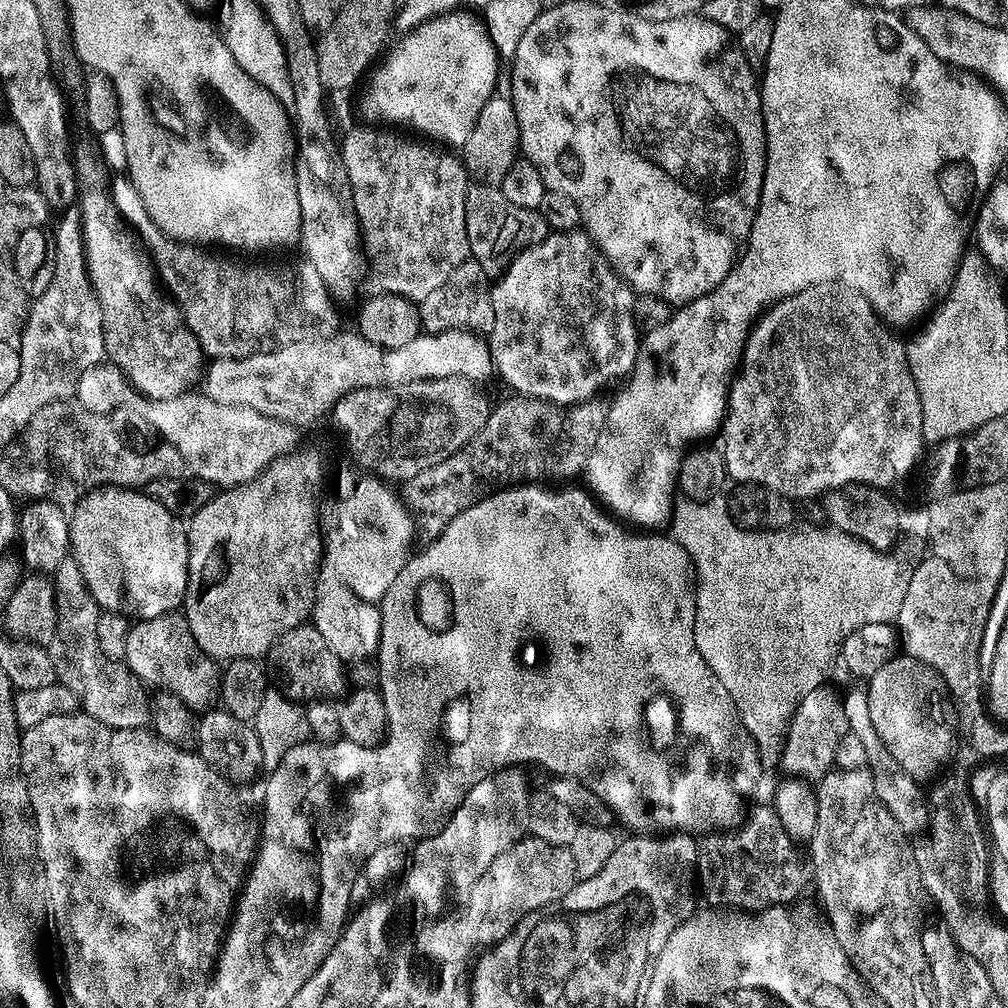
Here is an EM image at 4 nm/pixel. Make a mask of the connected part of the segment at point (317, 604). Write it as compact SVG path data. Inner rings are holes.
M333 582L325 586L317 587L316 600L312 603L312 615L310 617L312 627L326 638L326 646L338 654L338 658L345 662L367 661L369 658L377 655L380 647L380 609L373 601L363 600L350 590L345 584Z

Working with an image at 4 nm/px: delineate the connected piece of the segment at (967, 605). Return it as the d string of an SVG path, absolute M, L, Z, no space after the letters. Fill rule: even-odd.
M934 555L927 559L913 567L910 586L906 586L906 598L902 598L898 617L902 648L913 660L931 666L949 693L968 692L982 680L982 630L986 630L986 618L990 618L996 586L983 580L964 579Z

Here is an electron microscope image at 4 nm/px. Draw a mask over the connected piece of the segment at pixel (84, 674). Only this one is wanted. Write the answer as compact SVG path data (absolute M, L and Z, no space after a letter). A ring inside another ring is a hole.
M69 558L50 574L52 600L56 604L56 629L47 644L59 683L74 690L79 707L98 722L111 728L144 728L151 725L153 705L149 689L123 659L113 658L100 648L96 623L102 611L90 594L76 561ZM148 691L148 692L147 692Z

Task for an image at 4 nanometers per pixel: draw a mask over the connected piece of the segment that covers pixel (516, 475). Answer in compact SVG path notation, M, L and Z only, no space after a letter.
M521 394L509 395L509 400L504 400L500 405L493 407L488 414L488 421L486 426L482 426L482 430L478 430L478 434L474 434L474 438L470 438L467 444L462 448L449 451L443 458L437 459L435 462L429 463L427 466L421 467L412 476L407 477L403 481L404 483L404 494L402 493L402 503L408 511L408 515L412 517L414 521L415 531L424 539L424 542L431 542L437 540L442 534L442 530L446 527L451 520L458 514L462 514L462 510L466 510L470 506L474 506L478 501L484 499L485 496L491 496L493 492L499 492L505 488L513 486L528 485L536 486L541 482L548 482L544 480L568 480L564 482L572 482L576 475L585 471L588 455L592 452L594 442L598 438L601 428L604 426L604 417L606 415L606 404L605 401L600 401L600 398L591 398L583 402L571 405L565 411L561 405L552 404L549 400L539 400L535 396L524 396Z

